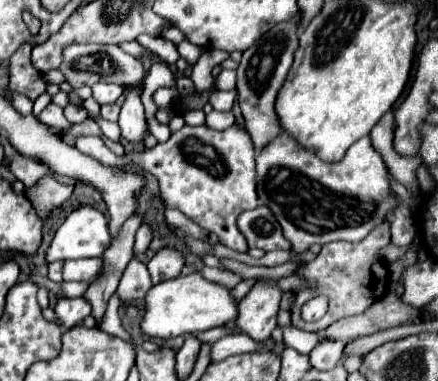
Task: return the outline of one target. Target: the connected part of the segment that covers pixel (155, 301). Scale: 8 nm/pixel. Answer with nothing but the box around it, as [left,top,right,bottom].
[141,272,237,340]

